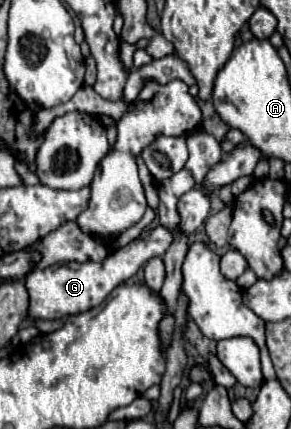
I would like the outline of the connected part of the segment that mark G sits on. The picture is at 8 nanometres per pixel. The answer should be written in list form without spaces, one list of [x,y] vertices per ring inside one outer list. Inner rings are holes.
[[[158,226],[154,230],[144,230],[140,238],[132,240],[128,246],[112,252],[104,262],[88,262],[80,266],[70,264],[54,264],[48,268],[36,268],[26,276],[26,288],[30,294],[30,316],[32,318],[64,318],[68,314],[86,312],[86,308],[98,306],[118,284],[132,278],[142,264],[146,264],[152,256],[162,256],[170,246],[170,232]]]

